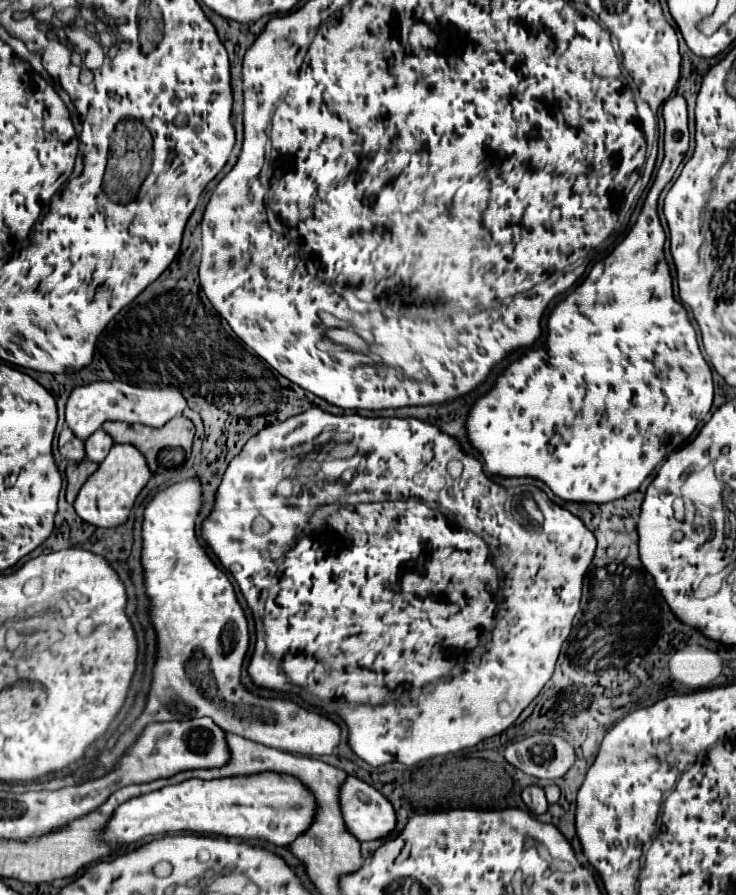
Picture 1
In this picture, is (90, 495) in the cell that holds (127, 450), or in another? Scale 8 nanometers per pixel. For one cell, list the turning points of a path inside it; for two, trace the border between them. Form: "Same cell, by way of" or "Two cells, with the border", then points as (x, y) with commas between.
Same cell, by way of (91, 488)

